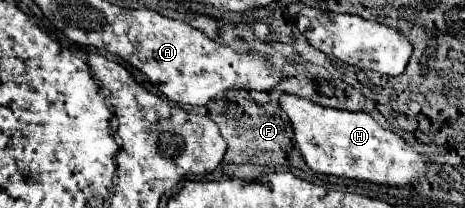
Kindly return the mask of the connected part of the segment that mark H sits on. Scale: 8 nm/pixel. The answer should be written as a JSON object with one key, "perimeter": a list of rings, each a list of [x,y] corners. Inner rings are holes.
{"perimeter":[[[282,95],[280,105],[292,121],[296,143],[306,165],[312,171],[370,181],[384,187],[408,187],[428,177],[428,165],[422,155],[398,133],[380,127],[368,113],[350,113],[342,109],[320,107],[308,99]]]}

